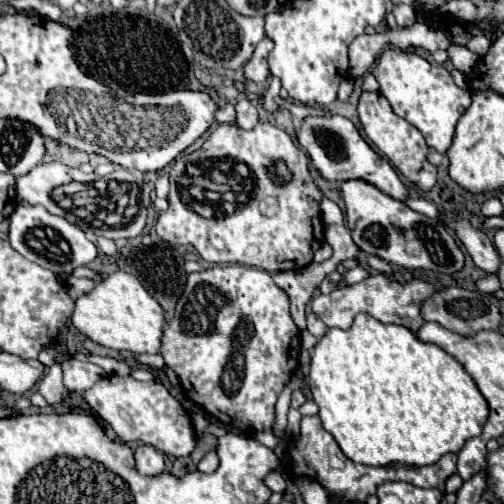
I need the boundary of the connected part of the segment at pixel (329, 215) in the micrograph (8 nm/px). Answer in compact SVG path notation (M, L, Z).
M328 198L322 200L320 214L325 224L342 224L344 222L342 210L338 208L338 204L332 202L332 200L328 200Z

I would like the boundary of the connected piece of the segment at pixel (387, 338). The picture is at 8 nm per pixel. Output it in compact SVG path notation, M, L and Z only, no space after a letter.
M358 314L354 318L354 324L350 330L338 330L332 328L328 330L326 336L322 336L318 340L318 344L312 350L312 358L310 358L310 388L314 394L314 402L320 408L320 418L322 418L322 426L334 436L334 440L338 442L338 446L342 448L342 452L358 462L358 464L368 464L368 466L390 466L390 464L404 464L404 466L428 466L438 462L444 454L448 452L460 452L464 442L480 436L482 434L482 426L486 424L488 418L488 402L482 396L482 392L478 390L476 382L470 378L470 374L462 368L460 362L456 362L450 354L446 354L442 348L438 348L436 344L424 344L420 342L412 330L404 328L404 326L396 326L396 324L382 324L376 318L368 316L368 314Z

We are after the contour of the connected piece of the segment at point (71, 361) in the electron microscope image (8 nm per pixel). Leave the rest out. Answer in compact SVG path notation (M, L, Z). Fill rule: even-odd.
M68 358L62 364L62 372L64 372L64 386L68 392L76 392L82 394L84 390L92 388L100 378L106 376L106 372L88 362L88 360L78 360L78 358Z

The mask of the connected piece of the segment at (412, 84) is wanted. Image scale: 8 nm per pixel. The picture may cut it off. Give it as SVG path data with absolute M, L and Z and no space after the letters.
M388 48L382 52L378 64L372 68L372 74L376 76L376 80L380 82L380 92L388 98L392 110L408 120L412 126L416 126L422 136L426 138L426 144L438 152L446 152L452 144L452 138L454 138L454 130L456 130L456 124L460 120L460 116L464 114L464 110L470 106L472 98L470 98L470 92L468 90L462 90L454 84L450 72L442 66L432 66L430 62L426 62L424 58L420 58L418 54L414 52L404 52L404 50L396 50L396 48Z

